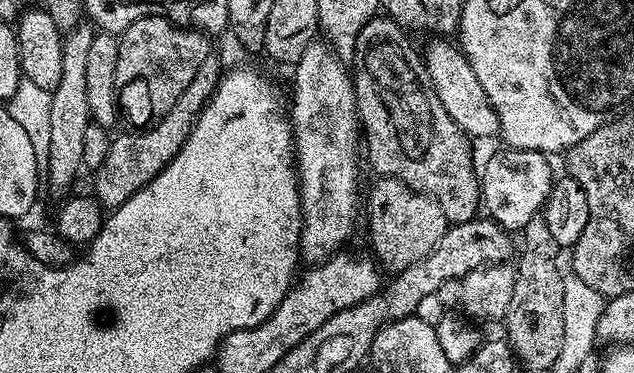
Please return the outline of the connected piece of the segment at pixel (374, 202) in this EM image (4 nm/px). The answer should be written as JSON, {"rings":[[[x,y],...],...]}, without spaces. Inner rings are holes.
{"rings":[[[379,177],[374,181],[375,188],[372,189],[371,196],[368,199],[366,196],[365,199],[367,223],[371,226],[370,250],[386,270],[388,267],[391,273],[398,273],[421,261],[421,257],[429,257],[437,241],[445,237],[449,224],[437,200],[413,190],[412,187],[406,187],[399,179]]]}

